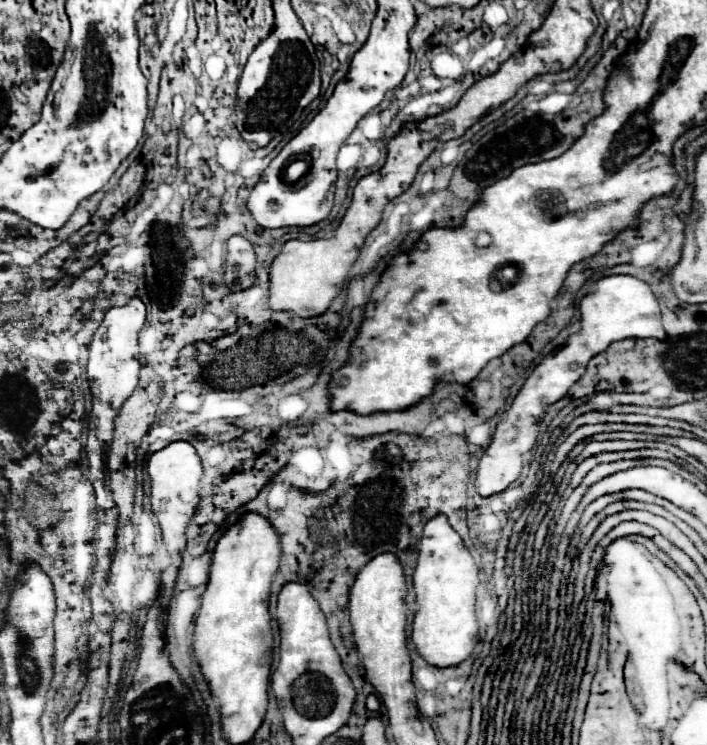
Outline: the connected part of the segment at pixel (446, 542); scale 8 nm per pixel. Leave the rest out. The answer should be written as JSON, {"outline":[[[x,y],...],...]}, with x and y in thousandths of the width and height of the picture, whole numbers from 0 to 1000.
{"outline":[[[629,691],[612,694],[593,729],[593,753],[584,769],[593,820],[587,823],[581,858],[593,879],[612,895],[644,895],[666,882],[678,863],[678,842],[672,828],[672,793],[678,785],[678,764],[658,737],[652,721],[635,705]]]}

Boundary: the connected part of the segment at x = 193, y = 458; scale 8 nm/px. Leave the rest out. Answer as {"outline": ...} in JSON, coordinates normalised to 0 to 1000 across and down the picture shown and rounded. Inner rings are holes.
{"outline":[[[248,592],[233,603],[216,608],[208,621],[214,638],[214,681],[228,702],[231,718],[262,718],[262,707],[279,683],[281,640],[287,635],[276,600],[264,592]]]}

